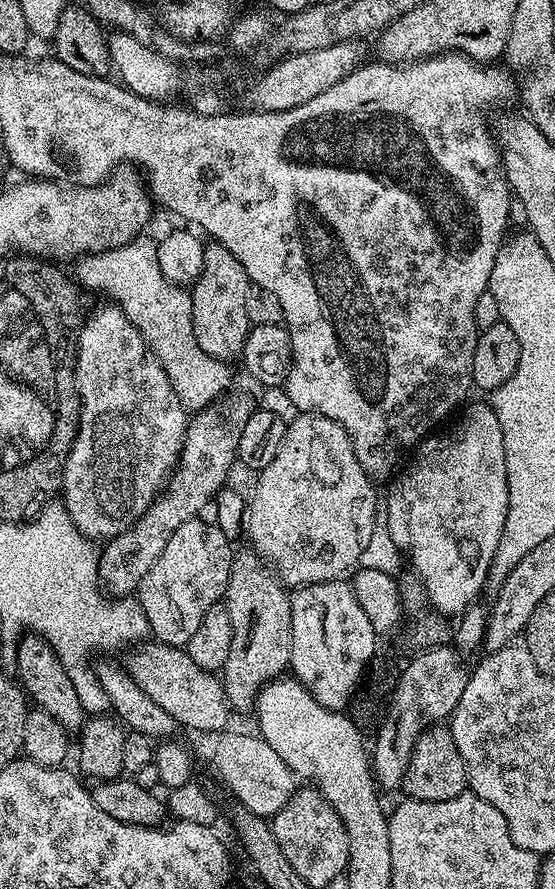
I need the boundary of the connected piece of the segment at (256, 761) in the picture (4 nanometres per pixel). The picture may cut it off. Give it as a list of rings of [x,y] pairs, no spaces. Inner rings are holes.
[[[225,731],[217,739],[221,740],[216,744],[216,768],[221,778],[228,783],[229,790],[240,799],[237,800],[239,807],[250,810],[256,816],[271,818],[295,794],[298,777],[259,734],[239,736],[232,731]]]

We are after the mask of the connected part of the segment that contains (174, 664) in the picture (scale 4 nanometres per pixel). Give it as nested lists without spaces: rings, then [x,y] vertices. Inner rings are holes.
[[[159,642],[148,643],[141,643],[129,651],[133,651],[126,663],[130,678],[134,678],[134,682],[138,682],[138,686],[142,686],[142,690],[146,690],[146,694],[150,694],[150,698],[154,698],[154,702],[158,702],[158,706],[162,706],[162,710],[166,710],[166,714],[170,714],[170,718],[174,718],[181,729],[223,733],[229,727],[230,705],[221,677],[217,673],[202,670],[202,666],[195,664],[194,658],[190,658],[184,648]]]

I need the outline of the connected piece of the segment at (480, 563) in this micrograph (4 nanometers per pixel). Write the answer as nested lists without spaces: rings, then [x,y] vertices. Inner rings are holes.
[[[491,403],[471,404],[459,413],[460,421],[453,428],[445,427],[440,430],[445,432],[429,434],[416,445],[408,473],[397,475],[391,481],[392,489],[386,493],[389,532],[394,545],[406,554],[409,561],[412,559],[411,571],[422,578],[426,594],[430,594],[430,602],[449,618],[459,617],[475,600],[481,599],[494,550],[498,550],[498,538],[502,538],[502,530],[506,526],[508,509],[502,425]]]

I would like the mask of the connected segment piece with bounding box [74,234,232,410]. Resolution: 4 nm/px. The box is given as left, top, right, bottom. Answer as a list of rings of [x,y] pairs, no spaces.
[[[141,234],[130,244],[93,252],[75,261],[74,276],[81,285],[105,288],[115,303],[130,318],[132,325],[141,332],[144,340],[160,359],[182,406],[186,410],[200,410],[211,405],[212,400],[228,384],[232,372],[225,361],[207,356],[198,346],[192,329],[192,297],[187,287],[171,284],[160,272],[156,261],[157,245]]]

